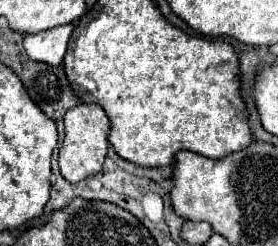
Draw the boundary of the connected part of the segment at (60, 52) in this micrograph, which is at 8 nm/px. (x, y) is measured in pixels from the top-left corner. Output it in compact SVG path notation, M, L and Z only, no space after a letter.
M60 25L50 31L26 35L24 49L32 61L44 61L48 65L60 65L68 49L68 39L74 31L74 25Z

